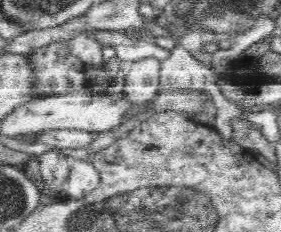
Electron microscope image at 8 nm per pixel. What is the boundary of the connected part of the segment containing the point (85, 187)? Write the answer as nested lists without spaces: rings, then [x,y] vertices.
[[[74,159],[70,163],[63,193],[67,199],[89,194],[99,182],[100,174],[90,159]]]

